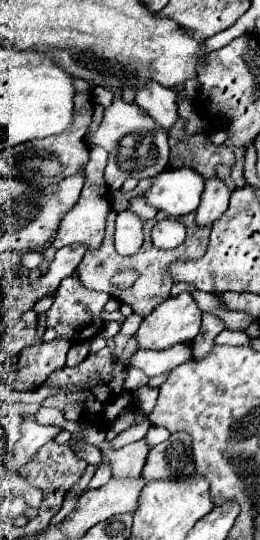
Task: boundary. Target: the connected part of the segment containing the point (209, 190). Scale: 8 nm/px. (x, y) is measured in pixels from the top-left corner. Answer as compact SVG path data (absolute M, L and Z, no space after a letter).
M205 178L205 190L201 194L201 204L197 208L197 224L211 226L229 204L231 190L221 178Z

